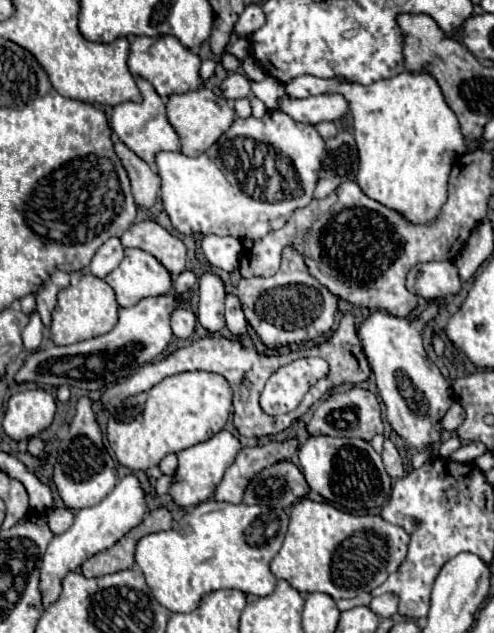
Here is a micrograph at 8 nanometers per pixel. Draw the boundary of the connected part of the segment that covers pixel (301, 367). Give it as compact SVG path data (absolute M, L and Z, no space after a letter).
M299 358L292 363L277 369L261 395L261 407L269 415L281 415L293 411L307 389L315 381L323 379L329 372L327 362L321 358Z

